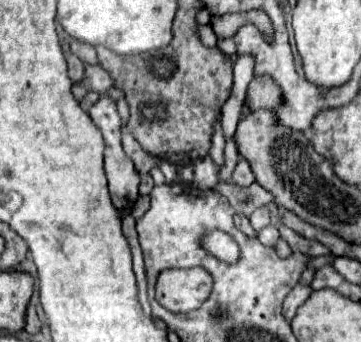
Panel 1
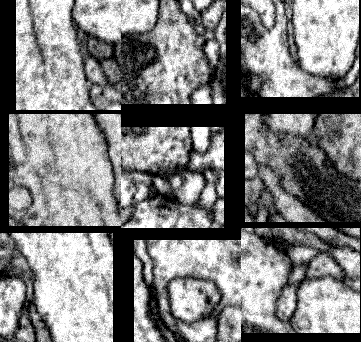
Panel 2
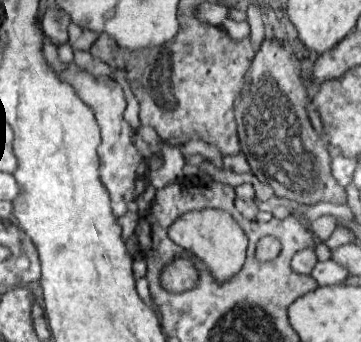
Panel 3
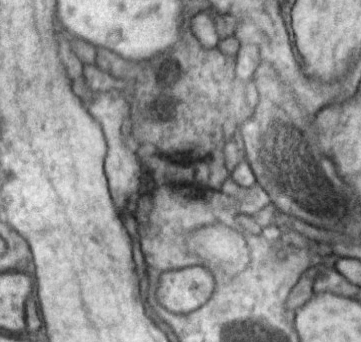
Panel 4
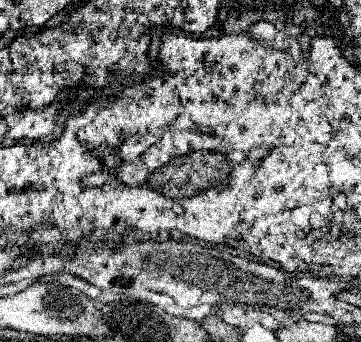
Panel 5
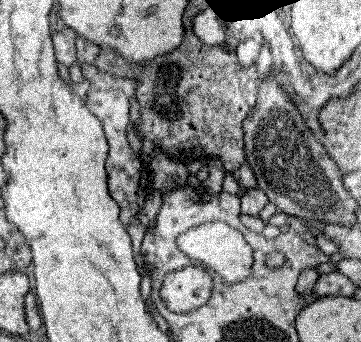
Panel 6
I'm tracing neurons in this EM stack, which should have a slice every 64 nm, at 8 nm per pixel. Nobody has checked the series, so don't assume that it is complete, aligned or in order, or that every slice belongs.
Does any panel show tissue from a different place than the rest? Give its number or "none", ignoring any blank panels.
5

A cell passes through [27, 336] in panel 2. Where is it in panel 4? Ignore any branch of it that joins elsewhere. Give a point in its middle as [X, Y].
[34, 322]

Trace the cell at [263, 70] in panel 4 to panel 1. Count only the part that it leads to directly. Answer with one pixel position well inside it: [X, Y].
[263, 94]

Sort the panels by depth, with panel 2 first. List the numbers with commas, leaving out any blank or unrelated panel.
2, 1, 4, 6, 3

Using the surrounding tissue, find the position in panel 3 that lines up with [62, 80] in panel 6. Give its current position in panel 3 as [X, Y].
[55, 67]

